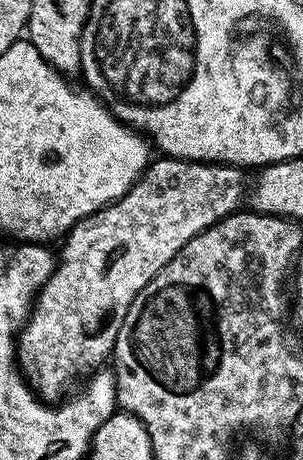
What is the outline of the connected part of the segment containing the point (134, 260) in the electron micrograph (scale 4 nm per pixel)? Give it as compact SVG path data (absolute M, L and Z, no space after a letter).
M170 158L152 159L148 163L147 168L137 178L127 193L121 198L117 198L112 204L106 204L101 210L97 210L93 214L83 217L82 220L76 222L71 227L70 232L66 233L65 239L62 241L63 249L58 249L57 260L54 272L43 283L43 287L39 289L39 295L35 298L35 303L31 305L31 314L27 318L26 324L19 329L17 333L17 363L19 371L23 373L28 384L35 389L36 393L44 401L55 402L64 395L63 391L74 382L78 376L86 377L88 374L94 373L96 370L102 369L103 364L108 363L109 357L115 351L115 343L117 342L117 330L121 330L121 322L125 322L125 314L129 314L129 306L133 302L133 298L137 295L146 284L153 279L159 271L161 271L172 258L186 246L197 234L201 234L209 226L213 226L219 220L224 220L226 216L240 211L242 202L245 200L245 184L243 188L244 173L240 169L229 164L209 164L202 160L172 160Z

